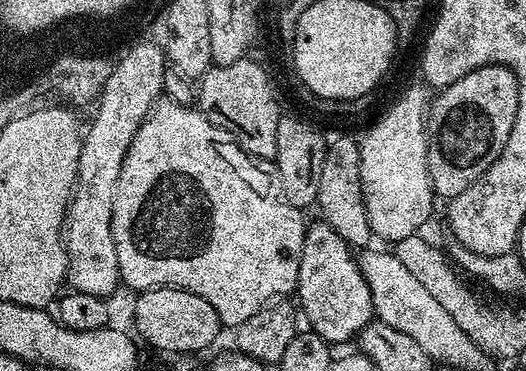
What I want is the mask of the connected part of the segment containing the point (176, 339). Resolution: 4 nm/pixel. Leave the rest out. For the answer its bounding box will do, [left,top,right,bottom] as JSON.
[134,286,221,354]

